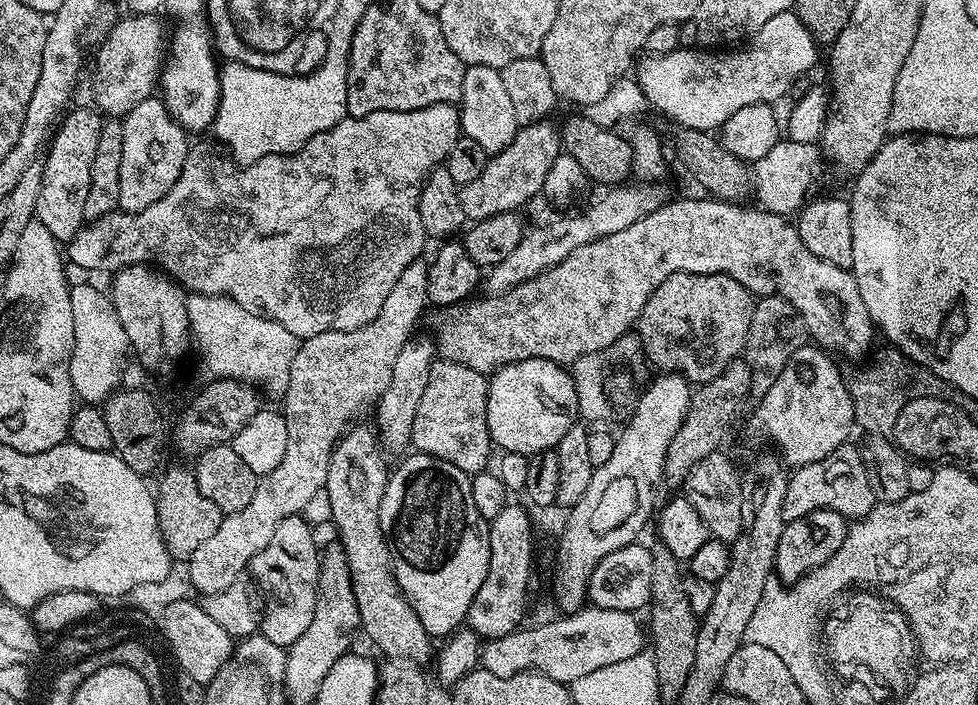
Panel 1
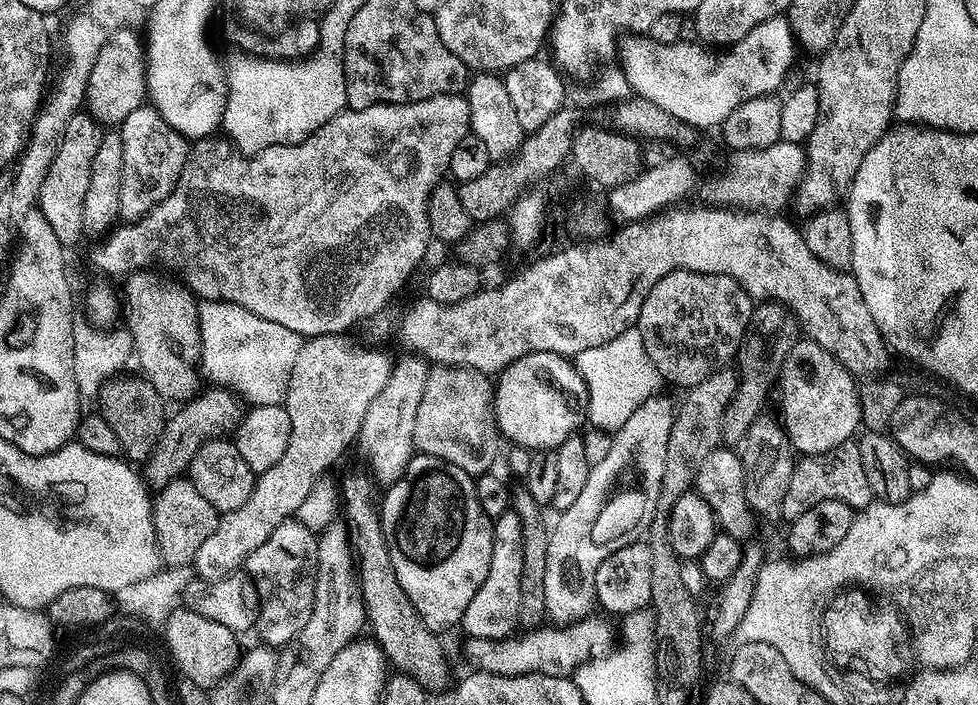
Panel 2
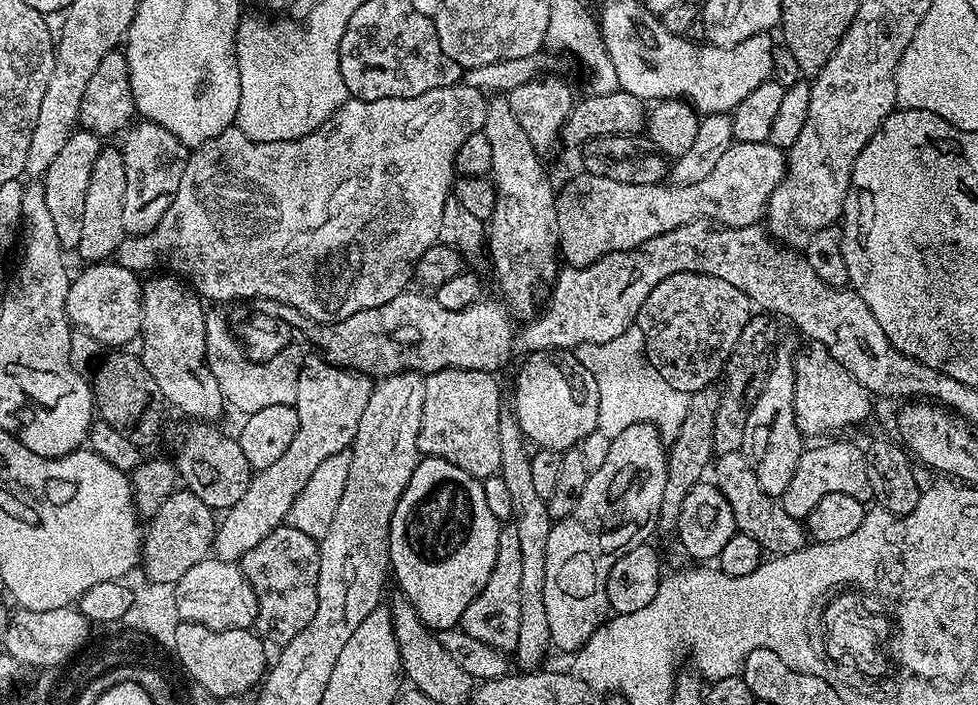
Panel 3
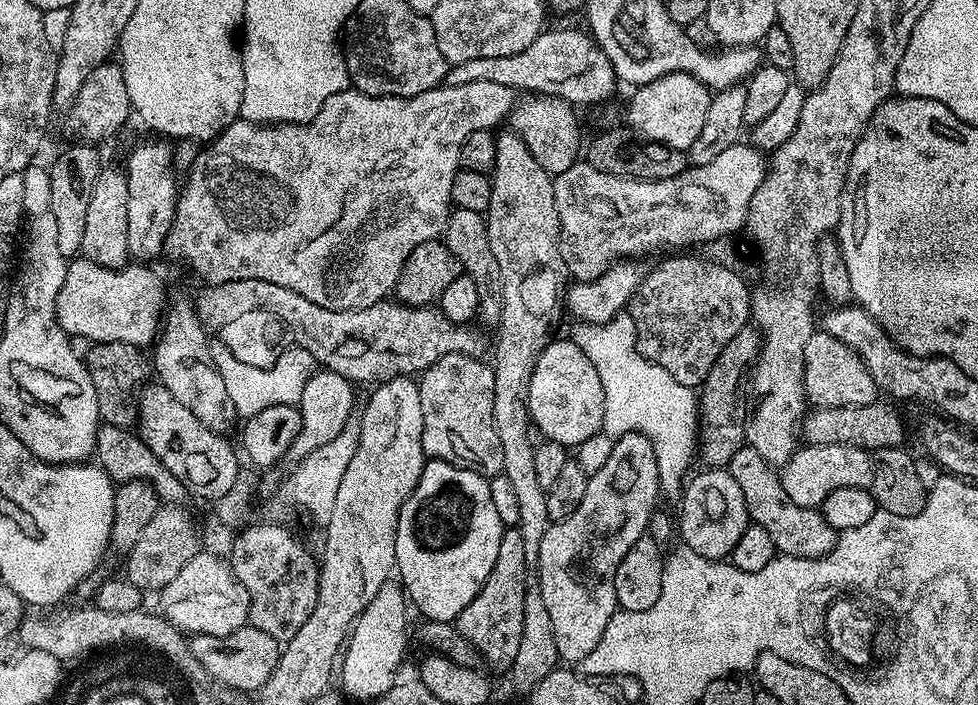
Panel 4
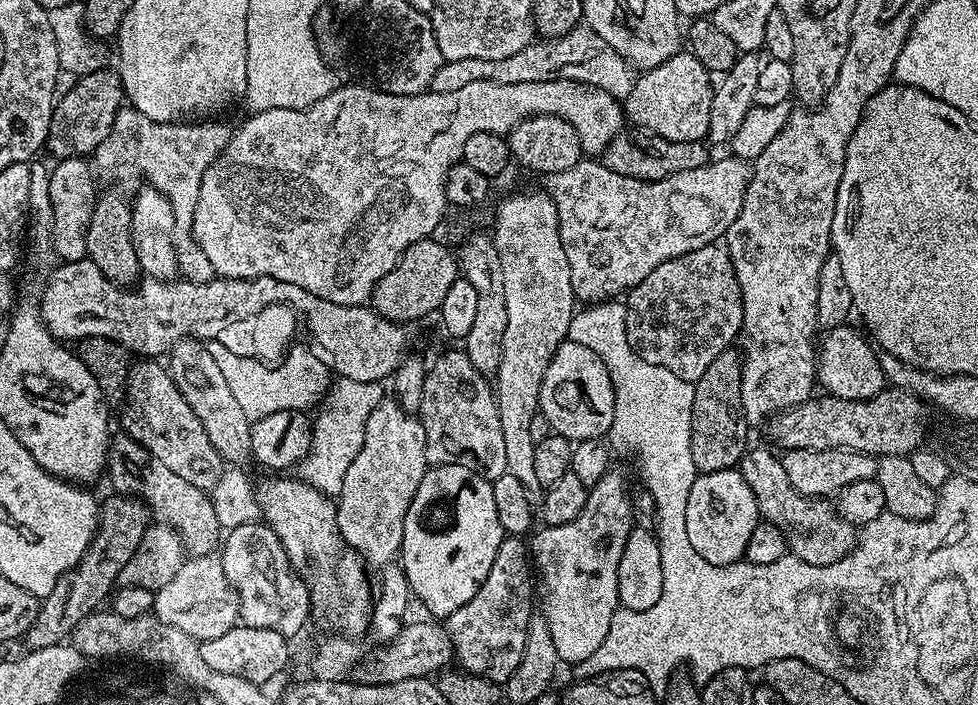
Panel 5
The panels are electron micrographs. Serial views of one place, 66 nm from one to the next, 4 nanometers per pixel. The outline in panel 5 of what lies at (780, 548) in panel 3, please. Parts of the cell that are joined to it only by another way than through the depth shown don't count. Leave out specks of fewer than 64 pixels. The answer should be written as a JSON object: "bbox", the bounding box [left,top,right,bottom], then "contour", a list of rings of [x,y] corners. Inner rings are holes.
{"bbox":[738,447,857,566],"contour":[[[749,447],[738,469],[757,499],[761,517],[782,530],[791,555],[802,562],[810,562],[810,566],[830,566],[846,558],[846,554],[850,554],[856,547],[857,525],[841,518],[827,499],[803,496],[796,492],[794,486],[790,486],[790,478],[786,478],[783,459],[779,455],[775,456],[770,449]]]}

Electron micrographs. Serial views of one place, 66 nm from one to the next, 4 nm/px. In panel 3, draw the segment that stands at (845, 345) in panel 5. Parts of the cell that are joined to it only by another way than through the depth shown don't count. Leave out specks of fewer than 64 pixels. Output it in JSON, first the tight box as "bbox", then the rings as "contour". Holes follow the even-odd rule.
{"bbox":[794,342,872,438],"contour":[[[815,342],[807,346],[809,348],[801,352],[799,349],[794,356],[794,410],[800,433],[805,438],[824,438],[839,433],[836,432],[839,428],[848,428],[866,419],[872,412],[872,393],[864,389],[862,382],[858,382],[858,378],[830,354],[830,350]]]}

